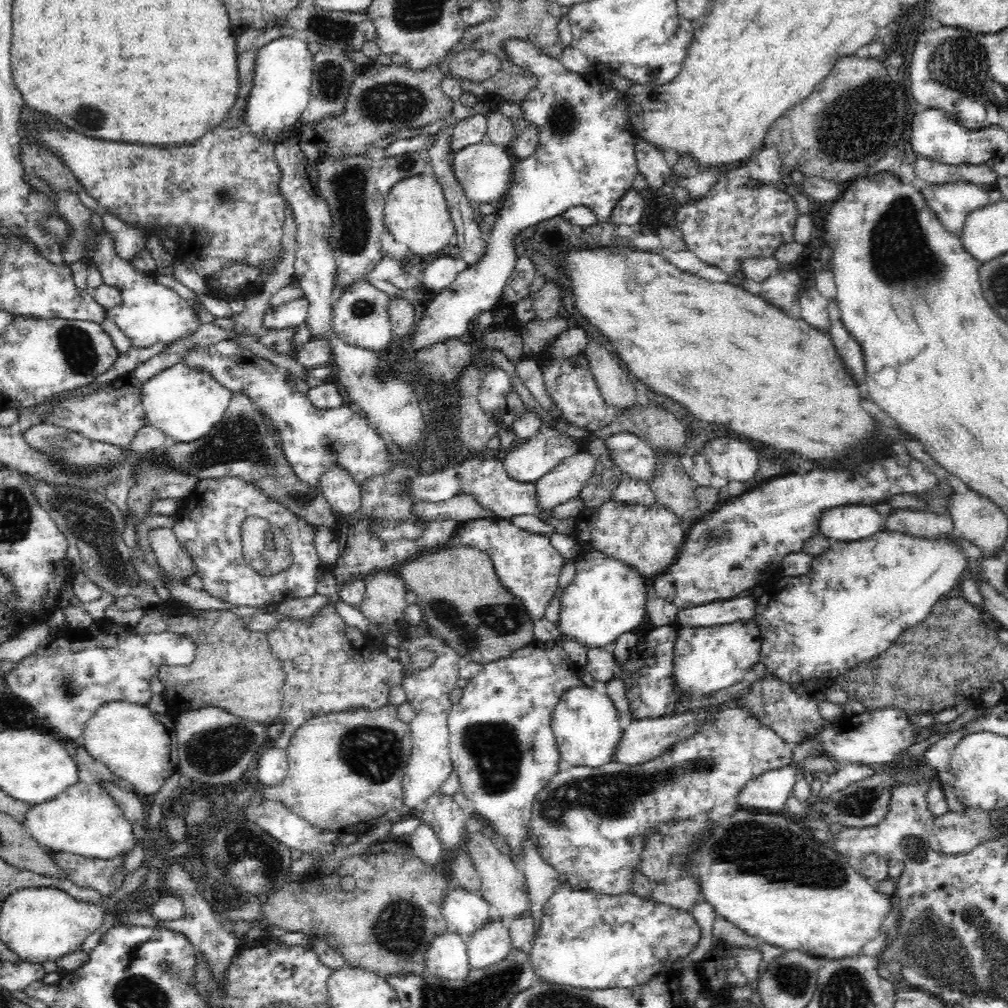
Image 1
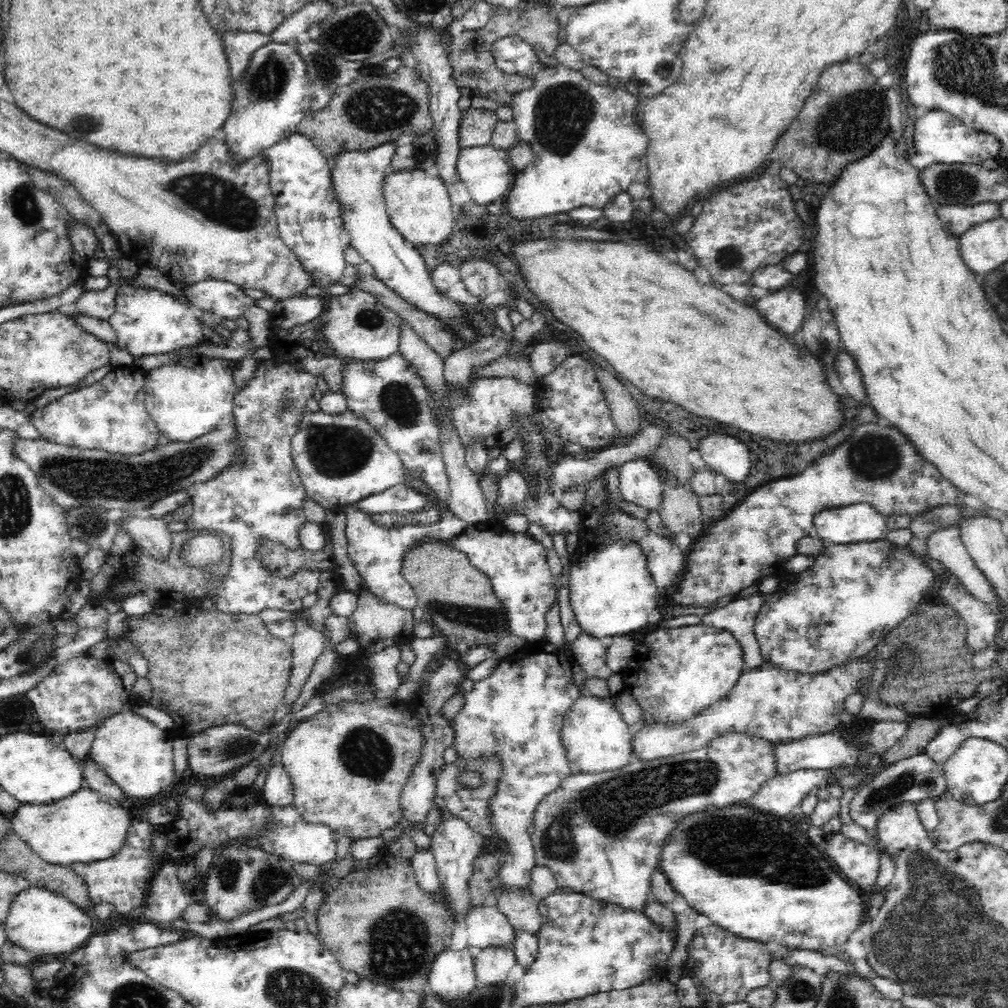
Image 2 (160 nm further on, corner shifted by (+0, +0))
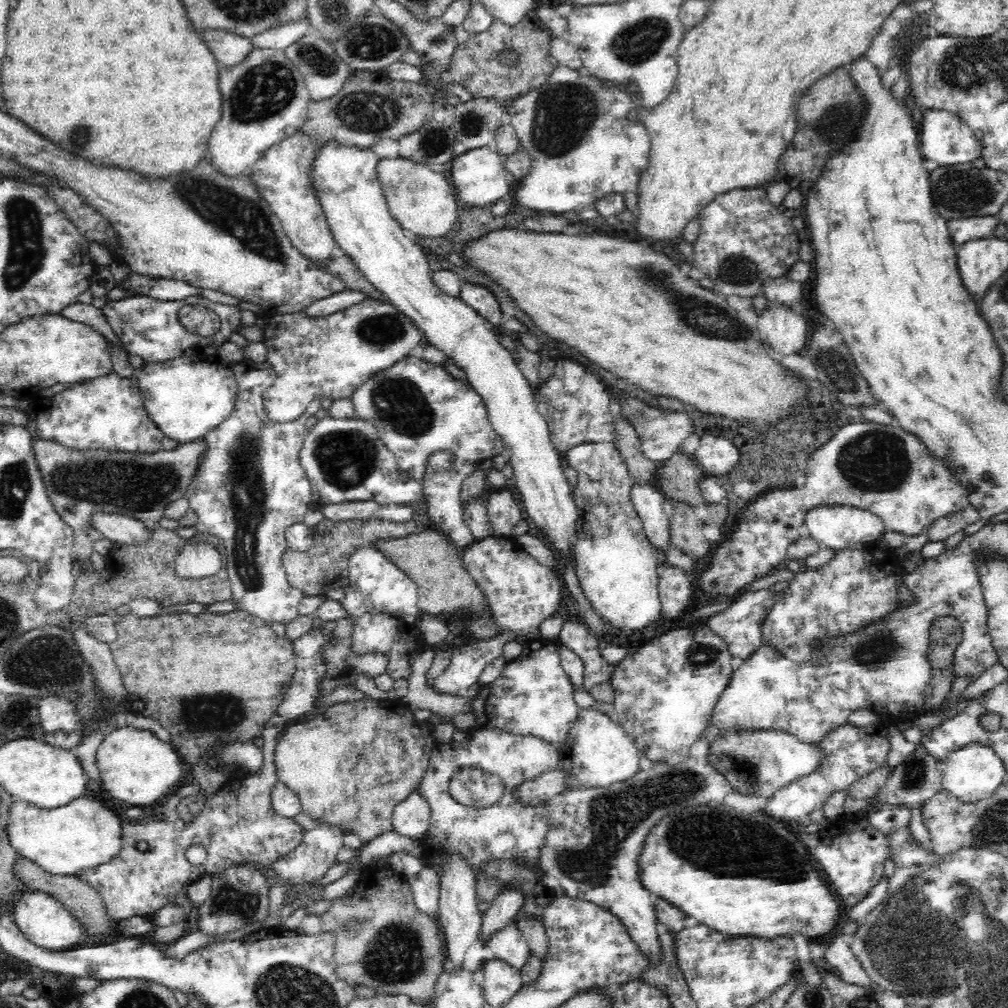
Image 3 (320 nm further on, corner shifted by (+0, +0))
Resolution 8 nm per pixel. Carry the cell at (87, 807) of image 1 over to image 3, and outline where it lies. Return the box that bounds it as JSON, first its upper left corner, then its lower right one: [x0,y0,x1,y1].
[6,796,123,875]

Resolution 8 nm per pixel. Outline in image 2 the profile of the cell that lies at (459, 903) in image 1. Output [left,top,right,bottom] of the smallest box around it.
[466,906,515,946]

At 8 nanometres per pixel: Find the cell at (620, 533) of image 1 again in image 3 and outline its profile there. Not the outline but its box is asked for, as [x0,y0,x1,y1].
[657,564,694,620]

